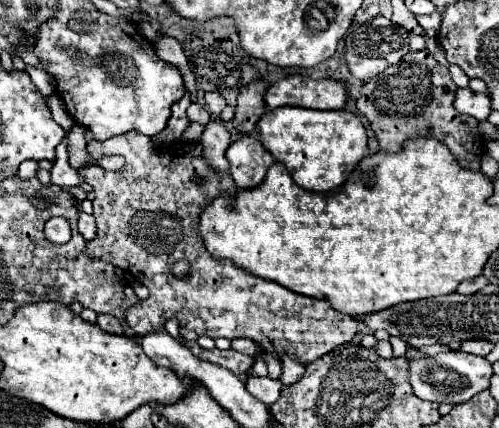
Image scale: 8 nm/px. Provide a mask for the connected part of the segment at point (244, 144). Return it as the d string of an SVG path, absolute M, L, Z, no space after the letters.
M250 135L234 141L226 151L226 159L230 161L230 175L240 191L258 187L264 181L266 171L276 163L262 143Z

